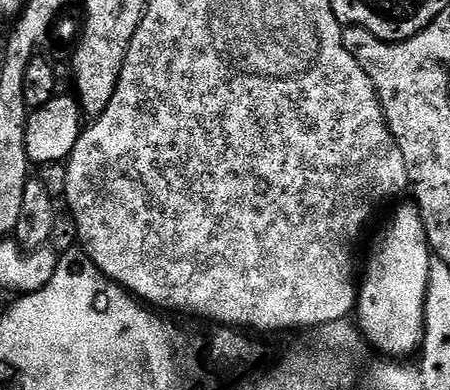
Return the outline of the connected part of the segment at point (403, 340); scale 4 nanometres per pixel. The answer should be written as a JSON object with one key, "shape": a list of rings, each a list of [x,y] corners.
{"shape":[[[418,207],[397,208],[391,227],[384,229],[379,244],[371,251],[367,276],[362,276],[357,287],[357,326],[364,340],[384,351],[384,356],[403,357],[399,355],[411,355],[424,346],[423,322],[432,258]]]}

